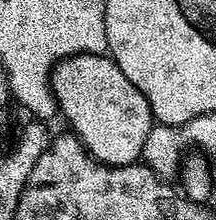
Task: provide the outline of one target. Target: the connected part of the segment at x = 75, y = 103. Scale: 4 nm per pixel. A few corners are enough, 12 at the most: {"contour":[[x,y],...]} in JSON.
{"contour":[[70,55],[51,92],[98,163],[132,162],[149,101],[102,55]]}

